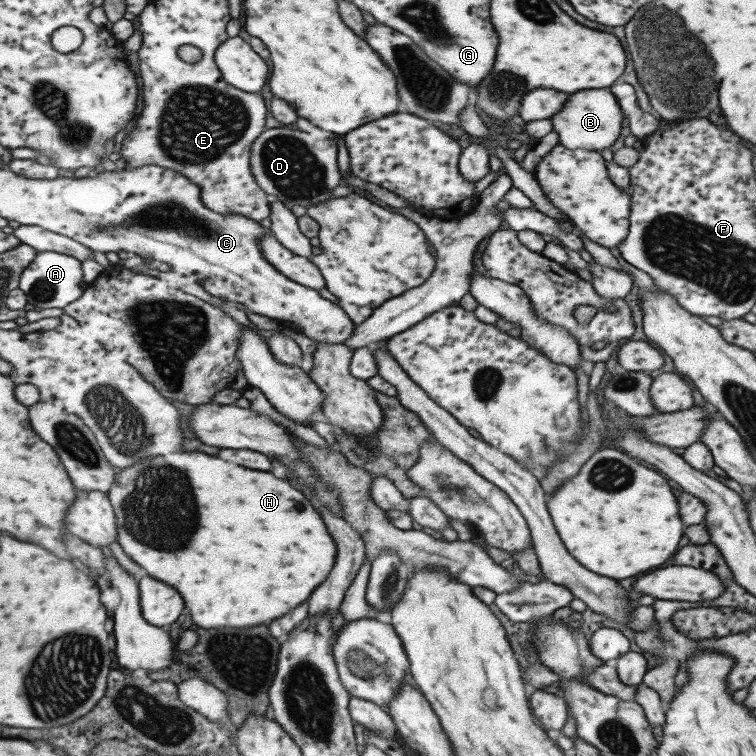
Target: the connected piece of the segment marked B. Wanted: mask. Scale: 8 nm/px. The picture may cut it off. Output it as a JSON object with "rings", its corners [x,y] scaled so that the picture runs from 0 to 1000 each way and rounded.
{"rings":[[[806,115],[776,118],[753,123],[739,147],[729,152],[731,175],[738,180],[738,190],[758,197],[790,200],[804,196],[819,180],[824,148]]]}

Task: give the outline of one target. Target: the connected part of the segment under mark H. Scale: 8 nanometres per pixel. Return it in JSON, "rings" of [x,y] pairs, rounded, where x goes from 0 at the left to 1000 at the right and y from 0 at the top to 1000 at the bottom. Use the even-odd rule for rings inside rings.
{"rings":[[[239,598],[239,601],[229,601],[229,603],[226,601],[208,602],[205,608],[187,608],[187,611],[179,611],[176,616],[157,620],[140,655],[149,671],[149,679],[152,679],[152,705],[155,705],[152,716],[161,729],[179,746],[189,751],[194,761],[231,778],[239,786],[242,799],[250,804],[255,823],[266,831],[290,831],[290,828],[329,831],[329,828],[353,825],[358,820],[377,815],[380,810],[385,810],[385,804],[396,802],[398,796],[403,796],[409,791],[409,786],[430,767],[430,762],[438,754],[440,741],[443,741],[440,710],[433,704],[430,692],[411,669],[409,660],[385,643],[382,636],[358,624],[332,622],[316,615],[308,616],[308,614],[300,614],[290,606],[284,606],[284,603],[274,603],[266,598]]]}

